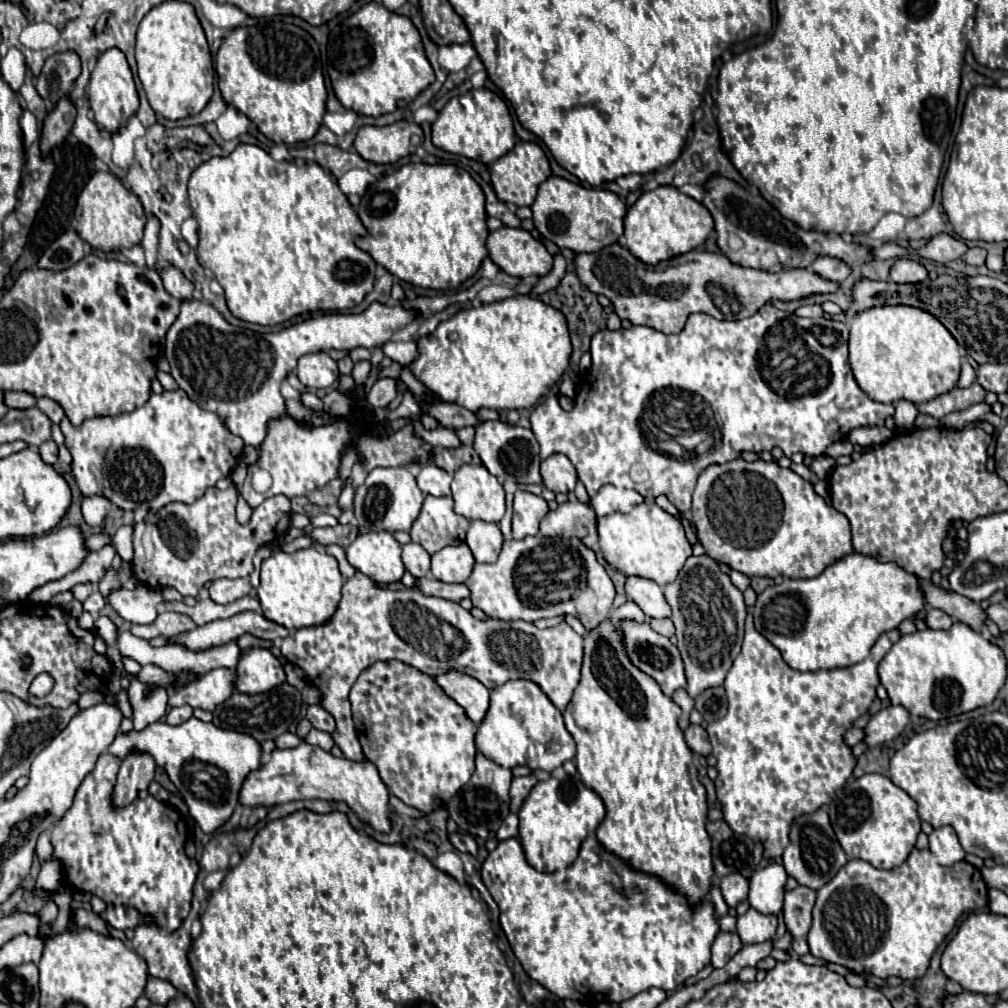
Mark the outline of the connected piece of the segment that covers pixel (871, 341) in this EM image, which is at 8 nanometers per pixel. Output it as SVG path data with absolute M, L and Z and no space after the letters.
M874 306L850 322L850 366L858 386L876 402L928 402L954 388L960 374L954 336L926 310L914 306Z

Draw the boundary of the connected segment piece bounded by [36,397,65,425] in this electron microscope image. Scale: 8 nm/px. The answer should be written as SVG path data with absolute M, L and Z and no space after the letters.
M41 397L38 398L36 407L38 407L42 412L44 412L52 421L52 423L59 425L65 416L64 410L62 407L53 400Z

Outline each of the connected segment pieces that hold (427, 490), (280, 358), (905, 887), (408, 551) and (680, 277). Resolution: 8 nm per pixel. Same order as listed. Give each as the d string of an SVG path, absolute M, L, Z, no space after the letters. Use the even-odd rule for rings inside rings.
M432 462L422 466L422 470L420 470L416 480L418 480L418 488L424 494L430 494L430 496L450 496L452 476L448 472L444 472L442 468L434 466Z
M188 300L180 304L180 316L166 334L166 358L172 368L172 378L190 400L222 416L230 432L242 436L244 444L260 446L268 434L270 420L290 416L280 394L280 384L290 372L288 362L298 362L304 354L328 352L332 348L352 350L358 346L382 346L390 340L392 332L412 320L412 310L374 302L362 314L322 313L318 318L308 318L280 332L256 334L228 324L212 304Z
M912 850L908 860L892 870L878 870L864 860L850 860L830 884L818 890L814 904L812 928L808 932L810 954L840 964L856 974L874 974L878 978L900 976L902 980L922 978L930 966L930 958L954 928L964 912L988 910L988 886L978 868L968 862L940 866L930 850Z
M410 542L402 546L402 562L406 570L416 578L430 576L430 554L420 544Z
M610 244L594 254L576 256L576 272L586 288L594 294L604 294L612 304L614 312L636 326L650 326L664 334L680 334L686 320L694 312L708 314L716 320L742 320L754 316L770 300L800 300L810 294L830 294L838 290L836 282L830 282L806 268L766 272L734 264L722 252L698 252L692 250L672 262L656 266L642 264L628 248ZM638 280L642 292L638 294Z

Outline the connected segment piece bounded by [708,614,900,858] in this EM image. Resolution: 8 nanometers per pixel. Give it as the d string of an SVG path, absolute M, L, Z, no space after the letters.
M752 614L746 616L742 652L734 660L734 666L730 668L724 682L728 696L728 714L722 720L708 724L708 734L712 754L718 760L718 778L714 784L718 800L722 804L724 820L734 832L746 834L754 842L762 840L766 858L782 856L788 844L790 824L796 816L810 814L828 804L834 792L850 778L856 758L842 742L842 734L858 716L866 714L868 706L876 698L876 686L880 684L878 664L898 638L898 630L882 634L870 650L872 656L854 666L834 668L826 672L800 672L790 668L782 660L780 650L754 628Z

